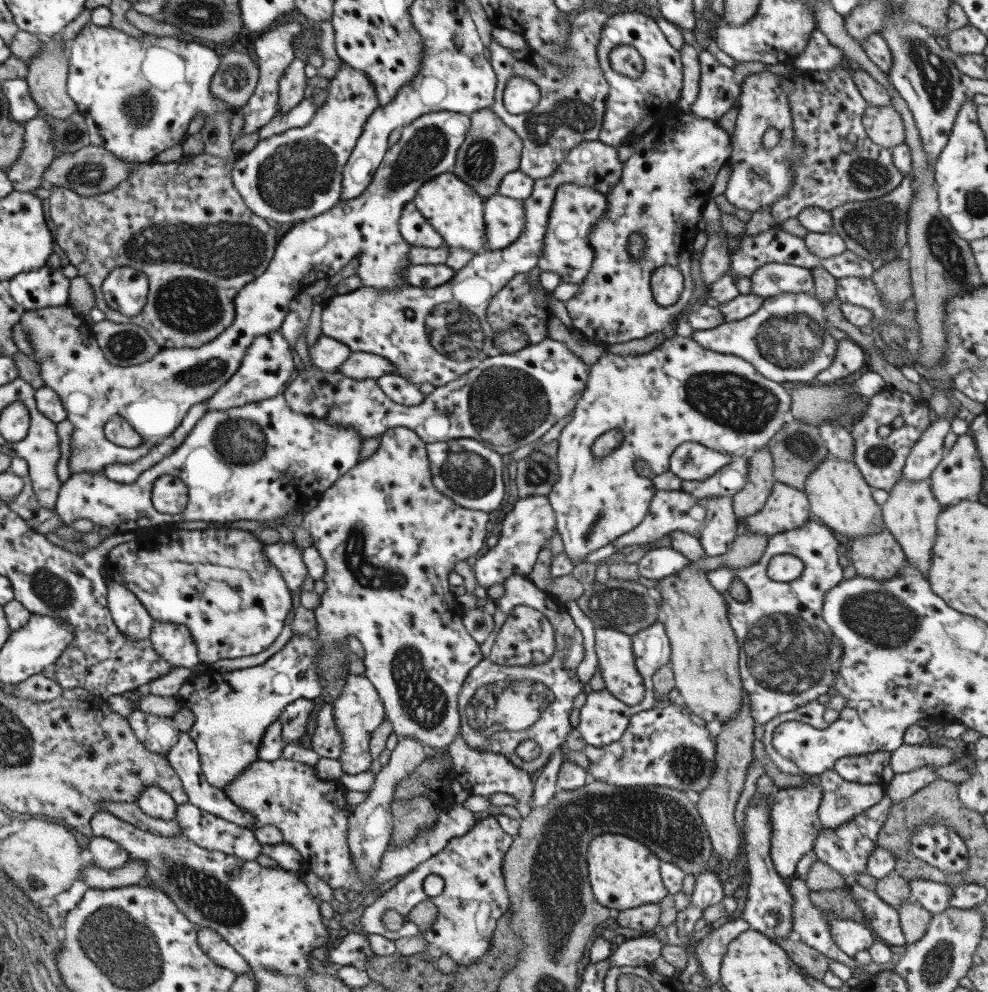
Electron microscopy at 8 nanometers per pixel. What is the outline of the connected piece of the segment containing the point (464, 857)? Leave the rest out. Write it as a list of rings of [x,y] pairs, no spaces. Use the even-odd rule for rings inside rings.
[[[491,814],[491,816],[487,816],[487,818],[483,818],[483,820],[477,820],[477,824],[475,824],[475,826],[473,826],[473,828],[471,828],[471,830],[469,830],[467,834],[463,834],[463,836],[455,836],[455,838],[451,838],[451,840],[447,842],[447,846],[445,846],[445,848],[443,848],[441,852],[437,852],[435,856],[431,856],[429,860],[425,860],[423,864],[419,864],[419,866],[417,866],[415,870],[411,870],[411,872],[407,872],[407,874],[405,874],[405,876],[403,876],[403,878],[401,878],[401,880],[399,880],[397,884],[393,884],[393,886],[391,886],[391,888],[389,888],[389,890],[387,890],[387,892],[385,892],[383,896],[379,896],[379,898],[373,898],[373,900],[369,900],[369,902],[367,902],[367,906],[365,906],[365,910],[363,910],[363,914],[361,914],[361,926],[363,926],[363,930],[365,930],[365,934],[367,934],[367,936],[379,936],[379,938],[385,938],[385,940],[399,940],[399,938],[425,938],[425,942],[427,942],[427,948],[425,948],[425,950],[423,950],[421,954],[423,954],[425,958],[429,958],[429,962],[437,962],[437,960],[439,960],[439,958],[441,958],[443,954],[447,954],[447,956],[449,956],[449,958],[451,958],[451,960],[453,960],[453,962],[455,962],[457,966],[461,966],[461,968],[463,968],[463,966],[471,966],[471,964],[475,964],[475,962],[479,962],[481,958],[485,958],[485,956],[489,954],[489,950],[491,950],[491,946],[493,946],[493,932],[495,932],[495,928],[497,928],[497,922],[499,922],[499,918],[501,918],[501,916],[503,916],[503,914],[505,914],[505,912],[509,910],[509,894],[507,894],[507,888],[505,888],[505,878],[503,878],[503,872],[501,872],[501,868],[503,868],[503,858],[505,858],[505,854],[507,854],[507,850],[511,848],[511,844],[513,844],[513,836],[509,836],[509,834],[505,834],[505,832],[503,832],[503,830],[499,828],[499,824],[497,824],[497,820],[495,820],[495,814]],[[427,876],[439,876],[439,878],[443,880],[443,884],[445,884],[445,886],[443,886],[443,890],[441,890],[441,894],[439,894],[439,896],[433,896],[433,898],[429,898],[429,896],[427,896],[427,894],[423,892],[423,880],[425,880]],[[421,900],[431,900],[431,902],[435,904],[435,908],[437,908],[437,918],[435,918],[435,922],[433,922],[433,924],[431,924],[431,926],[429,926],[427,930],[423,930],[423,934],[421,934],[421,932],[417,930],[417,926],[415,926],[413,922],[403,922],[403,926],[401,926],[401,928],[399,928],[399,930],[397,930],[395,934],[383,934],[383,924],[381,924],[381,914],[383,914],[383,912],[385,912],[387,908],[389,908],[389,910],[395,910],[395,912],[399,912],[399,914],[407,914],[407,912],[409,912],[409,910],[411,910],[411,908],[413,908],[413,906],[415,906],[417,902],[421,902]]]

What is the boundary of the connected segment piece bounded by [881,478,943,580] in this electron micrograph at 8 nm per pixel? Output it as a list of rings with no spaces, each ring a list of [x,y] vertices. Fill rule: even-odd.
[[[897,480],[897,484],[891,488],[887,502],[881,506],[885,530],[891,532],[895,542],[901,546],[901,552],[905,554],[905,560],[909,566],[913,566],[921,576],[927,580],[929,576],[929,564],[931,564],[931,546],[935,540],[935,522],[937,516],[943,512],[941,504],[935,500],[929,482],[907,482],[907,480]]]

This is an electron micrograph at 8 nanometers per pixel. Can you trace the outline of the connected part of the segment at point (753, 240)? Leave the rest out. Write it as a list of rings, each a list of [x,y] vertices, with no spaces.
[[[777,224],[761,234],[745,234],[743,238],[739,238],[733,248],[729,250],[729,270],[711,284],[709,288],[709,296],[715,298],[719,304],[727,304],[731,302],[733,298],[739,296],[737,288],[735,288],[735,282],[737,282],[737,276],[745,276],[745,278],[751,278],[753,272],[757,272],[757,268],[765,266],[765,264],[785,264],[785,266],[797,266],[797,268],[805,268],[805,270],[813,270],[813,268],[825,268],[835,280],[841,280],[841,278],[859,278],[859,280],[869,280],[873,276],[873,266],[871,262],[855,256],[853,252],[845,250],[843,254],[839,256],[833,256],[829,260],[819,260],[815,256],[811,256],[807,250],[805,250],[805,242],[793,234],[787,234],[783,232],[783,228]]]

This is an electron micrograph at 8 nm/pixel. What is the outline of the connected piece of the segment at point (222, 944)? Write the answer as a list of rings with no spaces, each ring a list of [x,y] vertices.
[[[203,928],[197,932],[197,944],[203,950],[203,954],[209,956],[209,960],[213,960],[217,966],[227,968],[231,972],[235,972],[237,976],[251,976],[255,974],[253,968],[245,962],[245,958],[231,948],[217,932]]]

